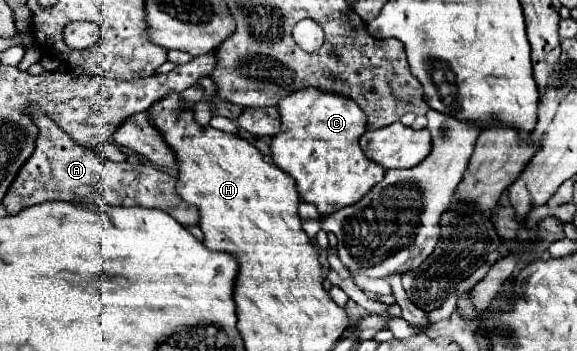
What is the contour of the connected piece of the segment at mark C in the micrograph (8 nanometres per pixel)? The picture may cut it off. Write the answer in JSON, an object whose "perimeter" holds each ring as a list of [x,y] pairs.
{"perimeter":[[[307,87],[283,97],[279,101],[279,113],[281,113],[281,131],[271,139],[271,157],[279,169],[283,169],[295,179],[301,199],[313,203],[321,215],[331,215],[341,207],[353,205],[363,197],[363,193],[371,189],[371,185],[383,179],[385,171],[375,161],[367,159],[359,147],[359,137],[365,133],[367,117],[355,101]]]}

